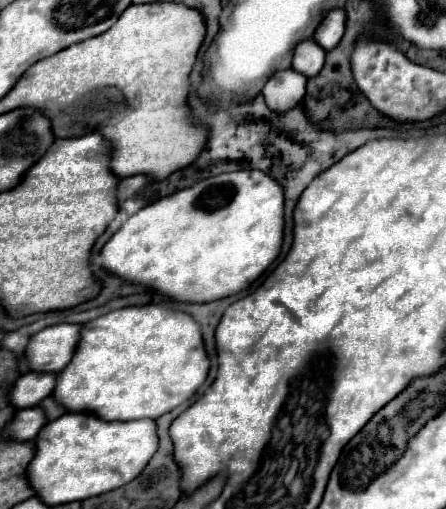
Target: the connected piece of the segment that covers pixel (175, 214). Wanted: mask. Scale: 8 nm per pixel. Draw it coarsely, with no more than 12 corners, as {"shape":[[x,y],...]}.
{"shape":[[198,181],[134,213],[96,263],[176,301],[278,257],[282,185]]}

